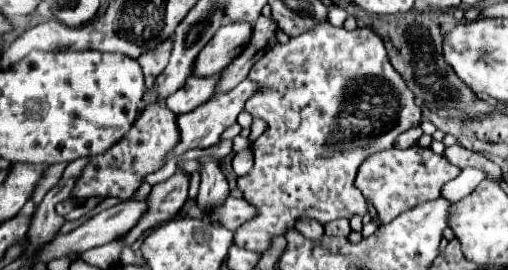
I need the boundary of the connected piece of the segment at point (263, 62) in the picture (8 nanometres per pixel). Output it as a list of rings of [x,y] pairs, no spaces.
[[[324,23],[310,33],[294,37],[286,45],[276,45],[276,49],[264,53],[250,69],[248,79],[260,85],[260,93],[246,101],[246,111],[252,113],[252,117],[266,121],[268,127],[252,143],[252,171],[238,179],[238,189],[242,189],[246,201],[256,207],[258,217],[236,229],[234,245],[264,253],[274,237],[284,235],[302,217],[316,219],[322,225],[340,217],[364,217],[368,205],[362,193],[354,189],[358,167],[370,155],[392,149],[398,135],[420,127],[422,123],[422,109],[416,105],[414,93],[404,79],[392,69],[380,37],[370,29],[358,27],[356,31],[346,31]]]

